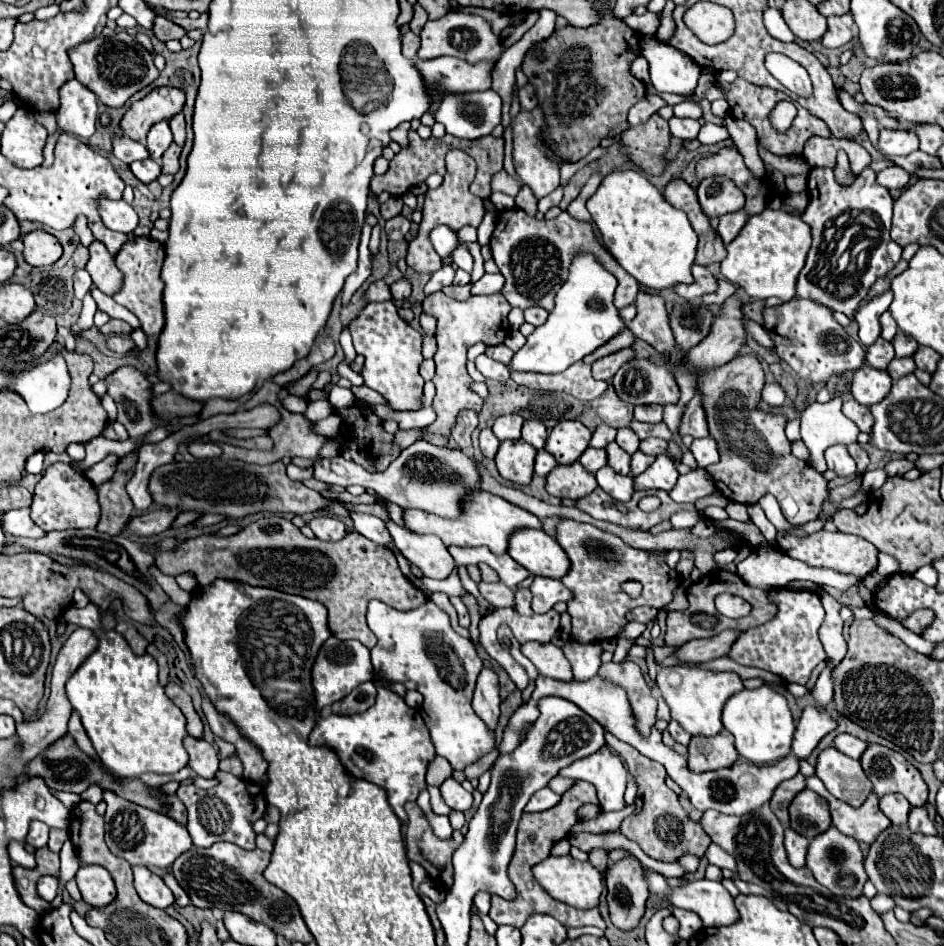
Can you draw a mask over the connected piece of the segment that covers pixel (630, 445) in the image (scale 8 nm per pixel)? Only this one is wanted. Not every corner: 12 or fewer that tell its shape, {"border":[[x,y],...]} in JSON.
{"border":[[619,428],[615,442],[627,454],[639,450],[639,442],[631,428]]}

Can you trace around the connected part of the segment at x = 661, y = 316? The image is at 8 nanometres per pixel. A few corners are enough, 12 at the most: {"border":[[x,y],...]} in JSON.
{"border":[[639,290],[637,316],[629,322],[637,338],[677,362],[663,296]]}

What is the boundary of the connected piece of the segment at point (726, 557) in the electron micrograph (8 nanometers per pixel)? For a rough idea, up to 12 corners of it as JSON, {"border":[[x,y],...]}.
{"border":[[735,550],[715,552],[713,560],[719,568],[735,560]]}

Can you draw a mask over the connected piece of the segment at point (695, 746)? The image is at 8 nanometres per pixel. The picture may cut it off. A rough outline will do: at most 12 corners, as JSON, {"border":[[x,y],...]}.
{"border":[[721,730],[713,738],[689,742],[691,772],[735,764],[733,736]]}

